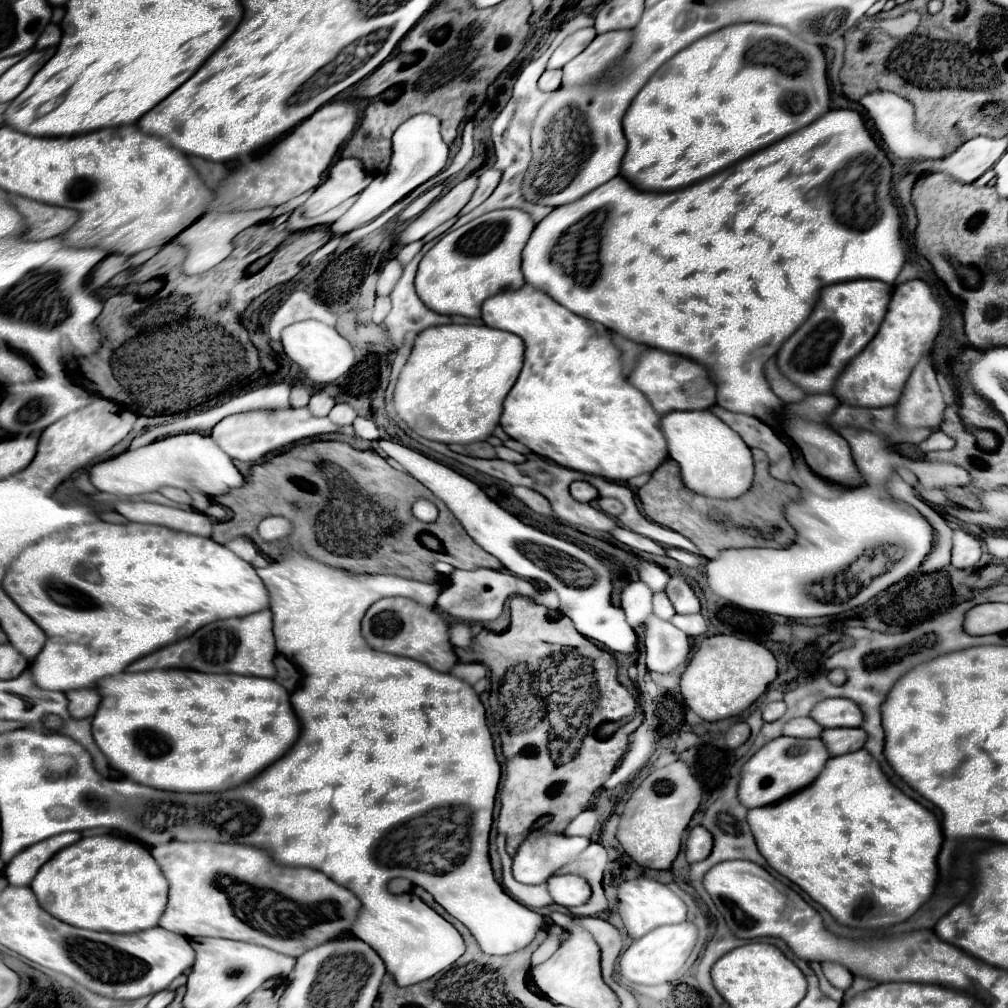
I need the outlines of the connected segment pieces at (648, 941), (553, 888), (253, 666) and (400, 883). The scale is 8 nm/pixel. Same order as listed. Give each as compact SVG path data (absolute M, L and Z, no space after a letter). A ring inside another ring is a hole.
M688 921L656 927L650 933L646 933L644 937L640 937L638 941L632 941L632 945L622 953L620 975L624 979L628 979L632 983L640 983L640 985L668 983L676 977L676 973L686 963L690 951L694 949L696 937L698 937L698 929L696 929L696 925L692 925Z
M552 875L548 879L548 893L556 905L568 909L584 905L592 895L590 885L580 875Z
M264 609L246 617L224 619L210 623L196 631L192 637L166 645L138 661L134 661L126 671L148 671L148 669L194 669L202 673L238 673L238 675L256 675L256 677L274 677L274 659L276 645L272 633L272 611Z
M398 877L398 879L392 879L390 881L390 885L388 885L388 889L392 891L392 893L408 893L408 891L412 891L412 881L408 881L408 879L402 879L402 877Z

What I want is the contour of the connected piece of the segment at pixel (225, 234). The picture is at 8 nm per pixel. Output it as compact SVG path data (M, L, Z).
M266 207L266 209L256 209L256 211L246 211L246 213L216 213L216 215L204 215L204 217L200 217L196 223L192 223L188 229L184 229L180 235L178 235L178 243L186 249L186 261L184 261L184 265L182 265L182 271L186 273L186 275L198 275L198 273L204 273L204 271L208 271L208 269L212 269L214 265L218 265L220 261L224 261L228 255L230 255L230 251L234 249L234 245L232 245L232 239L240 233L240 231L244 231L244 229L248 229L248 227L252 227L252 225L256 225L256 223L262 223L262 221L268 221L270 219L270 215L272 215L272 207Z

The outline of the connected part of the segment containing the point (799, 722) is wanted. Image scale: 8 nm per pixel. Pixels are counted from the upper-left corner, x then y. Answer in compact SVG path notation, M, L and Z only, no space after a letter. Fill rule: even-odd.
M800 717L800 719L792 719L784 725L784 735L790 735L790 737L820 737L822 733L822 727L810 719L810 717Z

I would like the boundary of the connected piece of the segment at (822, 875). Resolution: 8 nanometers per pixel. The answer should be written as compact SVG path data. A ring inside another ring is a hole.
M866 749L828 759L824 771L808 787L776 805L750 809L746 821L768 865L806 891L842 925L890 927L916 913L934 891L936 857L944 841L940 823L932 811L894 787Z

